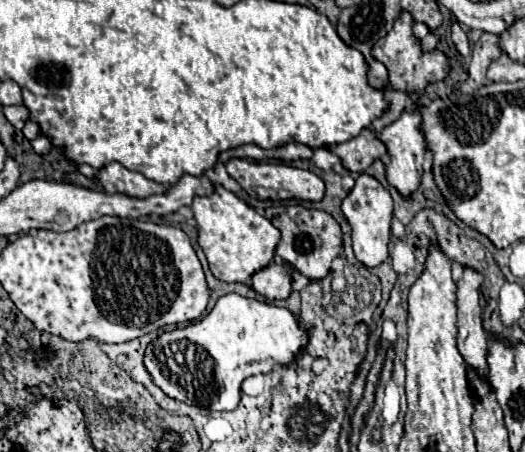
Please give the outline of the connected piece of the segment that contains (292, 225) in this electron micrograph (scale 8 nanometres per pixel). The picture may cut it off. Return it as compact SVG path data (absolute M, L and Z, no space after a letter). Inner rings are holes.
M273 205L265 209L265 217L281 231L281 241L275 253L291 263L301 275L309 279L323 279L331 271L331 261L341 253L343 237L339 223L325 211L305 209L301 205Z

